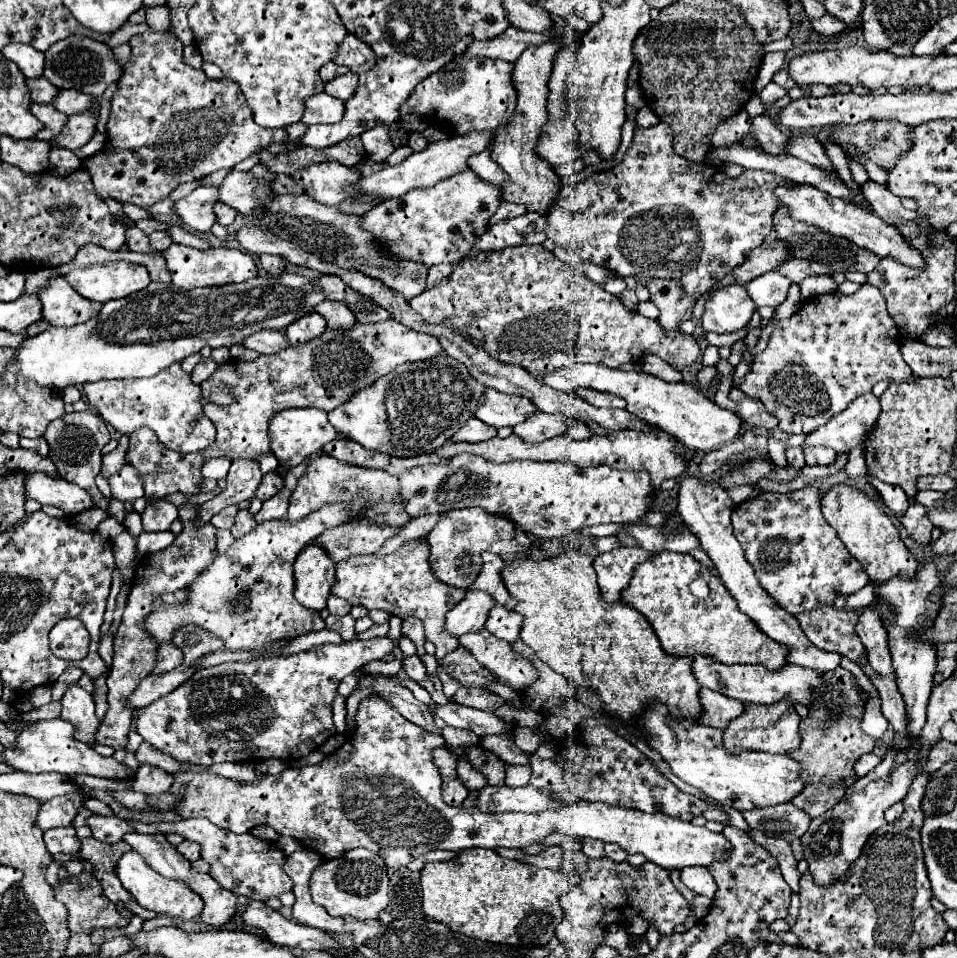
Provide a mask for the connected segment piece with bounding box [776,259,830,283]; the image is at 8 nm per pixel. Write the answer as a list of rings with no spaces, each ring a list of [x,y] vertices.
[[[790,259],[788,263],[782,263],[780,267],[776,267],[778,273],[782,273],[784,277],[788,277],[792,283],[800,283],[806,277],[814,275],[814,273],[830,273],[828,267],[824,267],[822,263],[810,263],[804,259]]]

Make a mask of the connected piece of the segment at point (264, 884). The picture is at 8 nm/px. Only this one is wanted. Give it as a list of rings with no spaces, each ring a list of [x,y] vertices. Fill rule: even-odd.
[[[198,817],[198,819],[180,819],[176,823],[138,823],[138,821],[130,821],[130,825],[134,827],[136,833],[176,833],[182,835],[184,839],[196,841],[202,847],[202,857],[210,863],[210,875],[228,891],[236,893],[236,895],[244,895],[256,901],[266,901],[268,897],[278,897],[284,891],[292,889],[292,881],[290,877],[284,873],[282,865],[284,865],[284,853],[276,847],[276,843],[270,841],[260,841],[250,833],[244,835],[236,835],[228,829],[220,829],[218,825],[214,825],[212,821]]]

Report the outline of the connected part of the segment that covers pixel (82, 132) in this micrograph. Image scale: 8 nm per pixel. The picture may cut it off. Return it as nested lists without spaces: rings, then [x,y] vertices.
[[[98,109],[68,117],[68,123],[62,127],[60,137],[56,137],[54,141],[50,141],[50,145],[62,143],[70,151],[86,145],[92,139],[94,131],[96,131],[96,121],[98,121]]]

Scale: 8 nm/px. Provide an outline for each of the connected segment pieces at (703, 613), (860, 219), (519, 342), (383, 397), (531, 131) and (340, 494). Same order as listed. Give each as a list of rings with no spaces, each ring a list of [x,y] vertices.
[[[662,551],[650,561],[640,563],[630,585],[622,593],[622,601],[638,609],[650,621],[668,655],[704,655],[724,665],[758,663],[772,671],[786,665],[786,645],[764,635],[756,623],[738,609],[736,599],[724,589],[720,577],[714,577],[688,553]]]
[[[798,185],[794,189],[788,187],[778,187],[776,195],[780,197],[780,201],[790,209],[790,215],[796,221],[804,221],[808,225],[816,225],[820,227],[824,233],[830,233],[832,237],[842,237],[846,241],[852,241],[858,247],[864,247],[880,257],[892,255],[898,261],[902,261],[908,267],[924,267],[924,261],[920,259],[920,253],[916,253],[904,239],[902,235],[894,229],[894,225],[888,225],[884,219],[866,213],[864,209],[838,199],[838,197],[830,197],[828,193],[812,187],[812,185]]]
[[[518,245],[516,249],[504,249],[504,253],[476,255],[474,259],[466,259],[460,269],[440,281],[436,289],[428,289],[410,299],[410,305],[422,315],[424,321],[442,323],[454,333],[468,337],[490,357],[524,365],[528,371],[558,369],[574,363],[602,363],[608,367],[620,367],[624,363],[640,363],[644,355],[658,355],[682,371],[702,353],[692,335],[662,329],[656,319],[646,319],[636,311],[626,309],[616,295],[604,291],[592,279],[556,259],[542,245]]]
[[[440,355],[432,361],[420,361],[420,363],[408,363],[400,365],[396,371],[388,373],[386,377],[378,379],[370,389],[362,389],[362,393],[356,393],[350,401],[340,405],[338,409],[328,413],[330,425],[338,431],[342,437],[350,437],[352,441],[360,443],[364,449],[388,453],[394,457],[414,457],[422,453],[434,453],[438,447],[442,447],[460,425],[464,425],[466,419],[472,417],[472,409],[476,409],[476,399],[480,399],[480,393],[486,387],[480,385],[460,361]]]
[[[548,39],[542,45],[528,45],[528,49],[518,57],[514,63],[512,83],[518,93],[518,105],[516,111],[506,127],[502,127],[496,135],[496,143],[492,149],[492,159],[510,175],[510,185],[504,189],[502,199],[512,203],[522,203],[528,207],[528,211],[546,213],[550,205],[558,197],[560,189],[560,177],[556,175],[554,167],[536,155],[536,143],[542,137],[542,127],[548,123],[548,79],[552,73],[552,65],[558,53],[558,41]]]
[[[318,455],[316,459],[310,459],[306,465],[304,475],[298,479],[296,489],[290,497],[290,519],[302,519],[304,515],[316,511],[316,507],[332,501],[348,501],[352,497],[368,497],[370,501],[378,501],[372,505],[364,517],[370,521],[388,521],[388,525],[396,525],[396,521],[408,523],[412,517],[400,513],[400,497],[396,497],[396,477],[378,471],[378,469],[358,469],[356,465],[344,465],[328,455]]]

